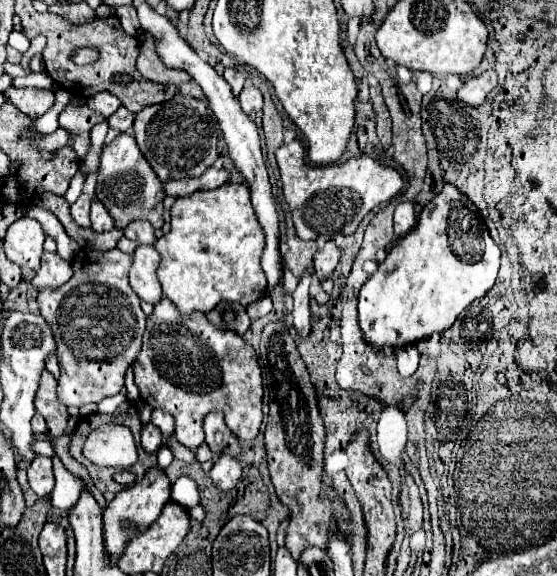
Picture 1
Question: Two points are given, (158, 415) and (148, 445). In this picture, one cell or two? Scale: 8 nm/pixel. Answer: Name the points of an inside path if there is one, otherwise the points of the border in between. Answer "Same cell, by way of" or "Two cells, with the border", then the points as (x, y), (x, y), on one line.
Two cells, with the border (151, 422), (153, 422), (155, 426), (158, 426), (161, 429), (162, 443)

